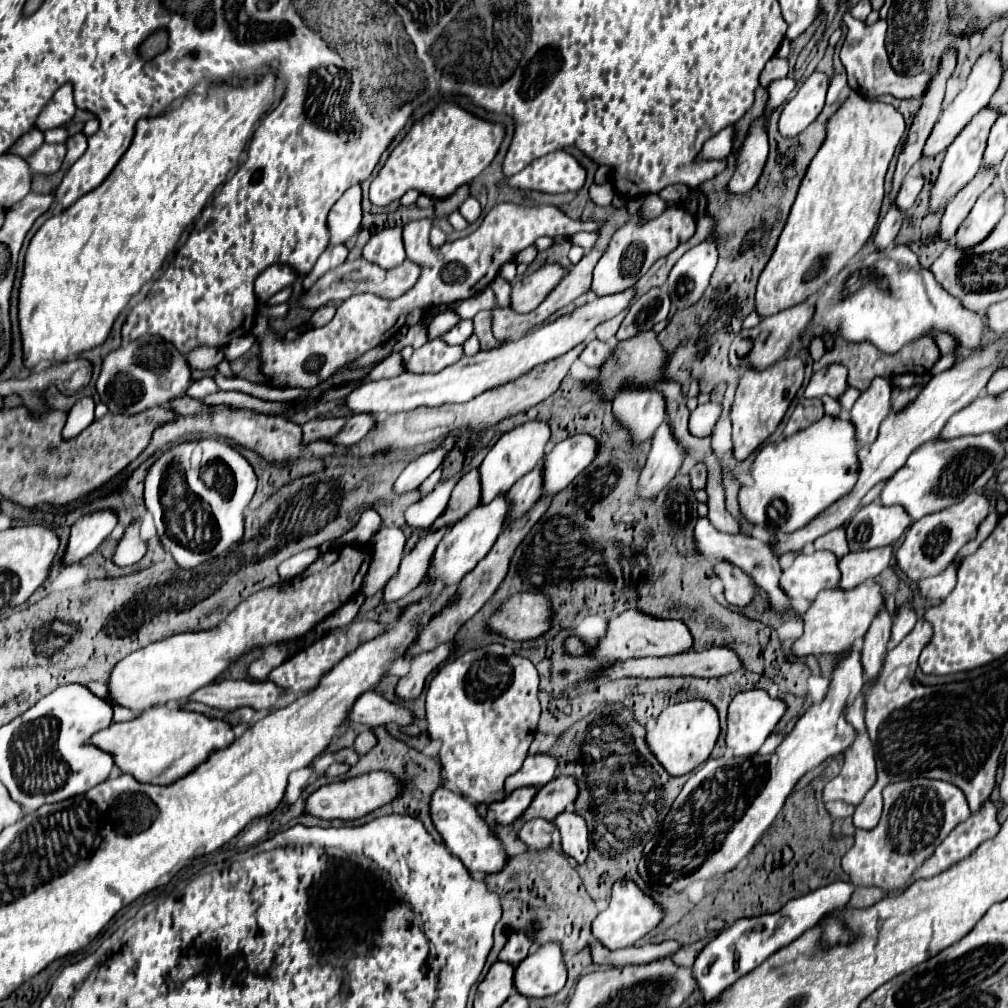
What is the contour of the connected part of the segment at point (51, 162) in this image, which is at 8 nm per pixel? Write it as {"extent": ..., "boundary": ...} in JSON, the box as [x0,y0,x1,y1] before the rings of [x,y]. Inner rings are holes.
{"extent":[26,143,66,175],"boundary":[[[44,143],[40,149],[36,149],[32,155],[26,157],[26,163],[30,165],[32,173],[52,175],[62,167],[66,155],[66,145],[48,145]]]}

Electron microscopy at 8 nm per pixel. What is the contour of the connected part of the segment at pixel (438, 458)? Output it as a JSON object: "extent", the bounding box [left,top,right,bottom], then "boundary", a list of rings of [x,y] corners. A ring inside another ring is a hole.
{"extent":[392,437,454,495],"boundary":[[[448,437],[448,439],[444,439],[442,445],[436,447],[434,451],[428,451],[428,453],[424,453],[422,457],[418,457],[416,461],[408,463],[406,469],[404,469],[404,471],[400,473],[400,477],[396,479],[392,491],[394,491],[396,495],[404,495],[404,493],[414,491],[434,469],[440,467],[442,459],[446,457],[446,453],[448,453],[452,447],[454,447],[454,439]]]}

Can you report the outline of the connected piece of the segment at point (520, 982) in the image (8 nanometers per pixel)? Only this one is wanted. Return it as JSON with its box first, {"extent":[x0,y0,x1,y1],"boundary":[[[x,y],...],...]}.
{"extent":[514,943,566,997],"boundary":[[[556,943],[540,947],[528,955],[514,971],[514,987],[524,997],[548,997],[558,993],[566,983],[562,949]]]}

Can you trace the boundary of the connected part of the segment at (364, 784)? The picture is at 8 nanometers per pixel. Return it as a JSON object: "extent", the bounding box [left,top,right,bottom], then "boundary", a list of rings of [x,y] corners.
{"extent":[304,771,402,819],"boundary":[[[384,771],[366,773],[366,775],[346,779],[346,781],[322,785],[318,791],[314,791],[306,799],[304,813],[312,815],[312,817],[320,817],[320,819],[358,819],[358,817],[364,817],[366,813],[390,803],[396,795],[400,795],[400,791],[402,791],[402,787],[396,783],[396,779],[392,775],[388,775]]]}

